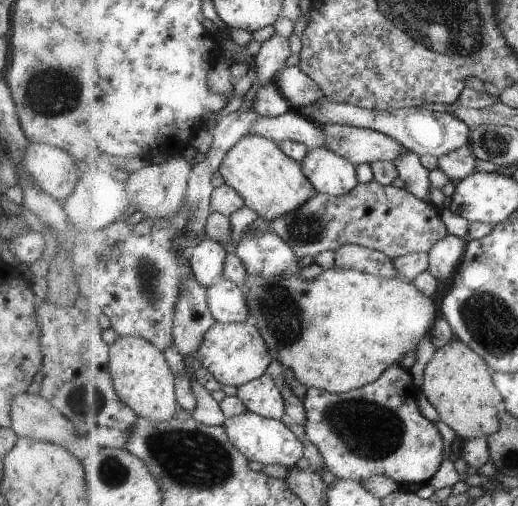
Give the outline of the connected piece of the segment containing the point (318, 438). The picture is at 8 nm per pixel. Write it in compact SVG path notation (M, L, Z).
M399 362L385 371L377 381L348 392L335 393L308 388L304 397L307 412L305 432L324 458L325 468L337 478L346 480L362 481L373 476L387 476L394 479L401 489L429 483L445 459L445 441L440 425L423 417L417 403L419 390L412 371Z

